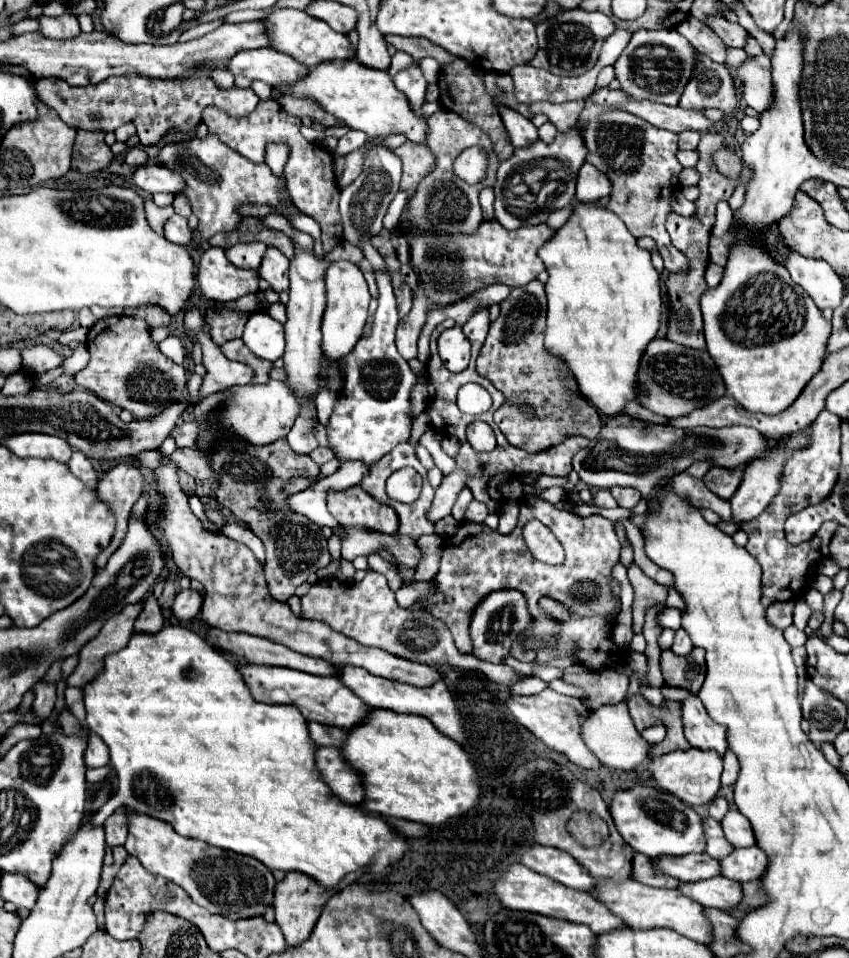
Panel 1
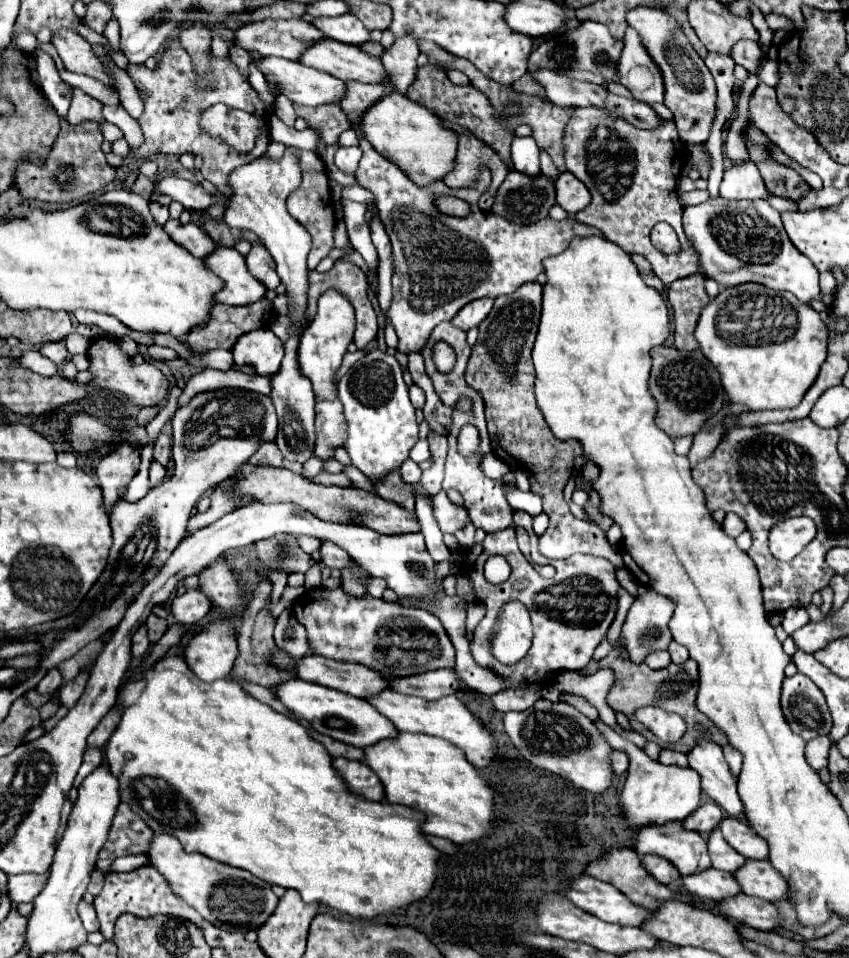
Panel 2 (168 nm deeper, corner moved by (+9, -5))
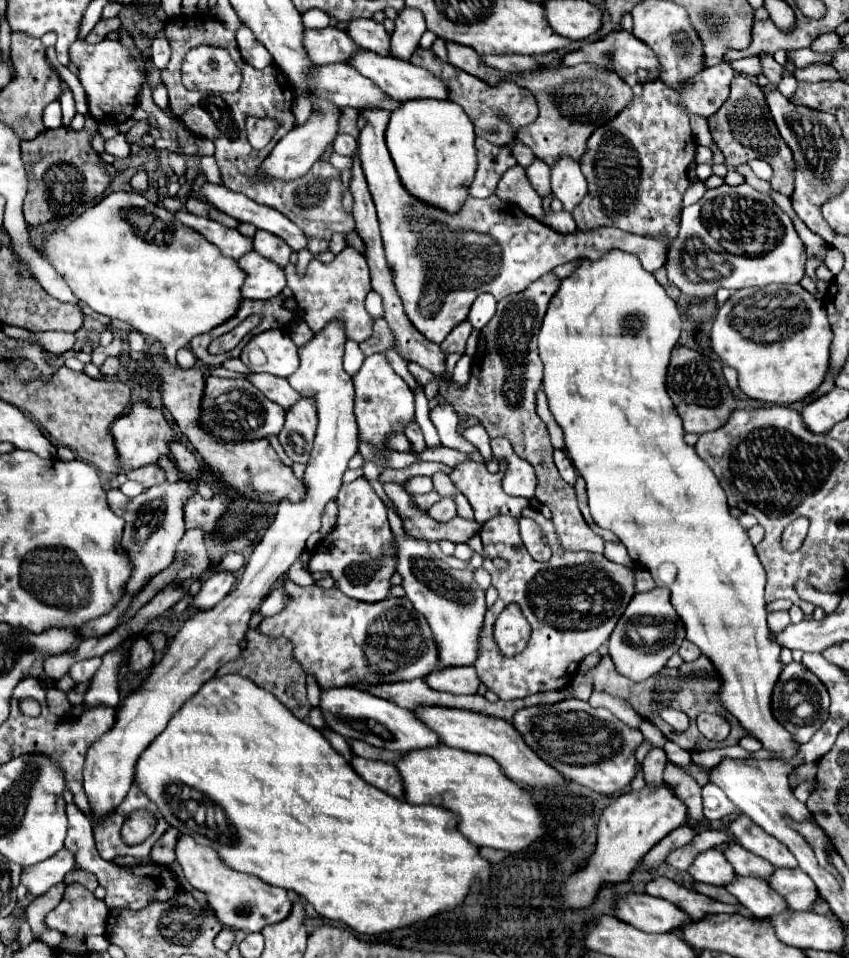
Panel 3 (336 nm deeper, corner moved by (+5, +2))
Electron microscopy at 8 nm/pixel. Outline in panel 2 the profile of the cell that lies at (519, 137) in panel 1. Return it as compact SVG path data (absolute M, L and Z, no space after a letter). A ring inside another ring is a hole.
M514 136L512 140L512 162L514 162L514 170L524 172L524 174L538 174L540 172L540 160L538 160L538 152L540 148L536 146L536 142L526 136Z

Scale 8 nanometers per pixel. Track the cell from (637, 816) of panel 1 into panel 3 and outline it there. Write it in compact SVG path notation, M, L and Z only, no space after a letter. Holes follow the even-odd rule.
M708 849L708 851L700 853L694 859L694 863L690 865L688 873L700 883L708 883L708 885L716 885L716 887L726 887L736 877L734 867L726 861L726 857L720 849Z

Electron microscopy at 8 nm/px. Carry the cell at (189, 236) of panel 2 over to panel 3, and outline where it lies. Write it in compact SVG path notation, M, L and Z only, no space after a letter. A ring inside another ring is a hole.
M178 211L176 219L182 221L184 225L192 227L194 231L202 233L210 243L214 243L224 255L228 255L232 259L238 259L238 257L242 257L242 253L250 253L254 249L252 239L238 233L238 229L230 229L222 223L216 223L216 221L206 219L206 217L192 215L188 211Z

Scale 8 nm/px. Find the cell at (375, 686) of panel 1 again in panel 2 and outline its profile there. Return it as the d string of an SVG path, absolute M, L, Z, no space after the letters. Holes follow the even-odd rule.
M386 688L386 692L382 692L382 696L374 696L374 700L368 700L368 704L372 704L378 712L382 712L398 730L422 732L422 734L438 736L438 738L444 738L444 740L456 744L466 754L466 760L476 768L488 766L496 754L496 746L494 746L490 732L466 710L466 706L456 696L444 696L444 698L432 702L432 700L416 698L416 696L398 694L394 690Z

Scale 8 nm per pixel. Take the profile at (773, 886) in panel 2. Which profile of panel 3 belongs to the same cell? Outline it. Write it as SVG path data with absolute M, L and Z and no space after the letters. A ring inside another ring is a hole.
M776 869L768 883L786 897L794 911L814 911L814 903L820 899L818 887L802 869Z

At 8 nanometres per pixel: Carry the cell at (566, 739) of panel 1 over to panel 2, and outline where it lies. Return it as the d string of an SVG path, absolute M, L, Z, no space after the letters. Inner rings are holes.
M540 698L532 710L506 712L504 728L520 754L540 770L554 772L590 792L604 792L610 786L612 770L608 764L610 744L594 728L592 720L568 702ZM534 720L534 722L532 722Z

